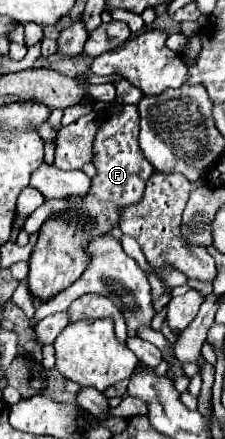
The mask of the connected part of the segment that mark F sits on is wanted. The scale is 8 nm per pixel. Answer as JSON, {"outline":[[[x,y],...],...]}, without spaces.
{"outline":[[[121,105],[119,113],[111,113],[101,117],[101,127],[97,129],[93,141],[93,165],[97,175],[91,179],[89,195],[69,197],[73,203],[65,213],[53,213],[39,229],[37,243],[33,247],[29,259],[29,289],[31,293],[47,301],[53,295],[67,289],[79,275],[85,271],[85,263],[89,263],[89,255],[85,255],[85,243],[89,239],[97,239],[119,227],[121,209],[131,207],[143,199],[145,183],[155,173],[151,163],[141,155],[139,147],[139,111],[137,105]]]}

